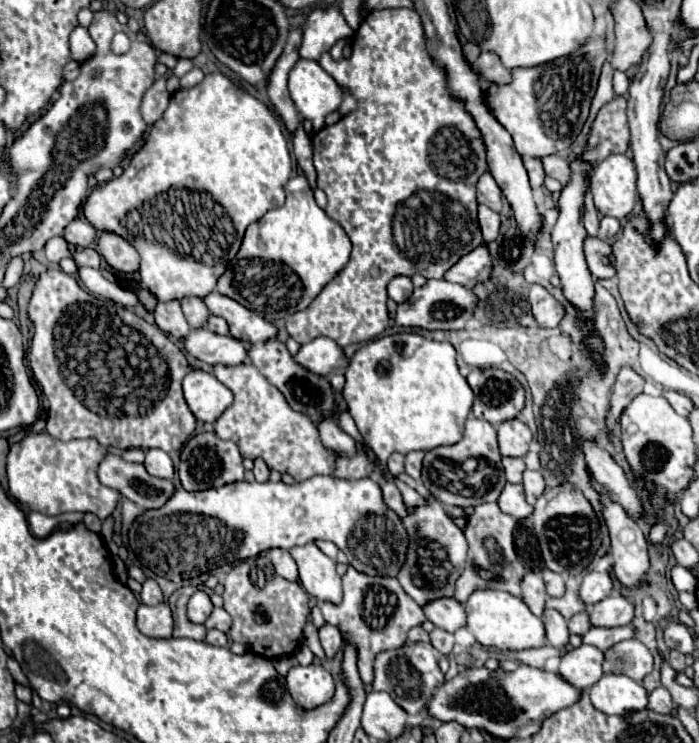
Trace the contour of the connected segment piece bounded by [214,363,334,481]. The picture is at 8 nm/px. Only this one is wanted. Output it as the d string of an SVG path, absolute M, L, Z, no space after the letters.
M252 363L236 367L214 365L214 377L234 393L234 403L214 423L220 439L234 441L244 457L262 457L270 469L290 473L296 481L304 481L314 475L332 475L334 453L320 443L316 425L304 413L290 409L280 389L258 373Z

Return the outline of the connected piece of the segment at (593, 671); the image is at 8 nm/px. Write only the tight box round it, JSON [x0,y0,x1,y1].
[558,645,604,689]

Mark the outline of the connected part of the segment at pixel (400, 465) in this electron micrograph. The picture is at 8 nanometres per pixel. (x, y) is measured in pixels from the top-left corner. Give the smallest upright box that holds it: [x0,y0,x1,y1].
[388,453,404,475]

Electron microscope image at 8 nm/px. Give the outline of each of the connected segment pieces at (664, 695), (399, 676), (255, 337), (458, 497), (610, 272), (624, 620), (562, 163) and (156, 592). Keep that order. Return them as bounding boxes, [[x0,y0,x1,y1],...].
[[648,687,674,713],[374,641,444,713],[204,291,276,343],[422,417,506,509],[584,237,616,279],[588,595,634,627],[540,155,570,185],[140,579,162,605]]

